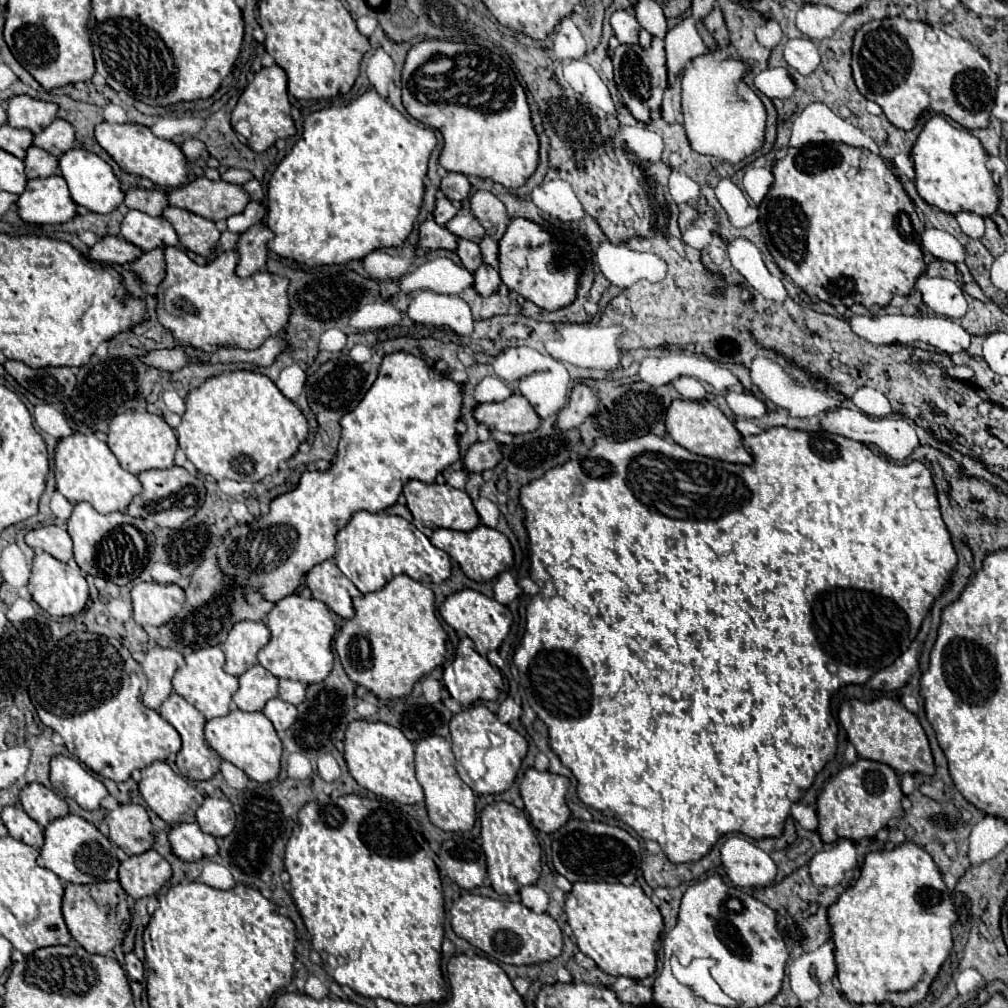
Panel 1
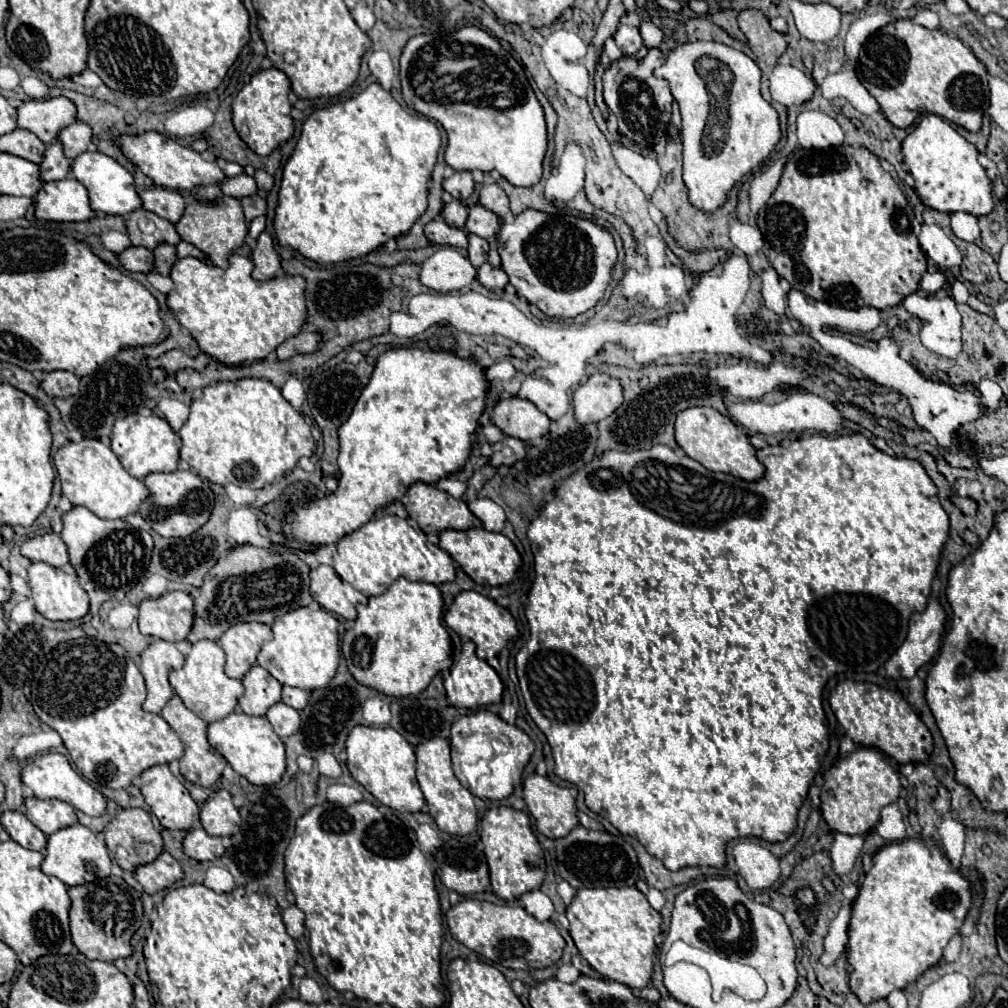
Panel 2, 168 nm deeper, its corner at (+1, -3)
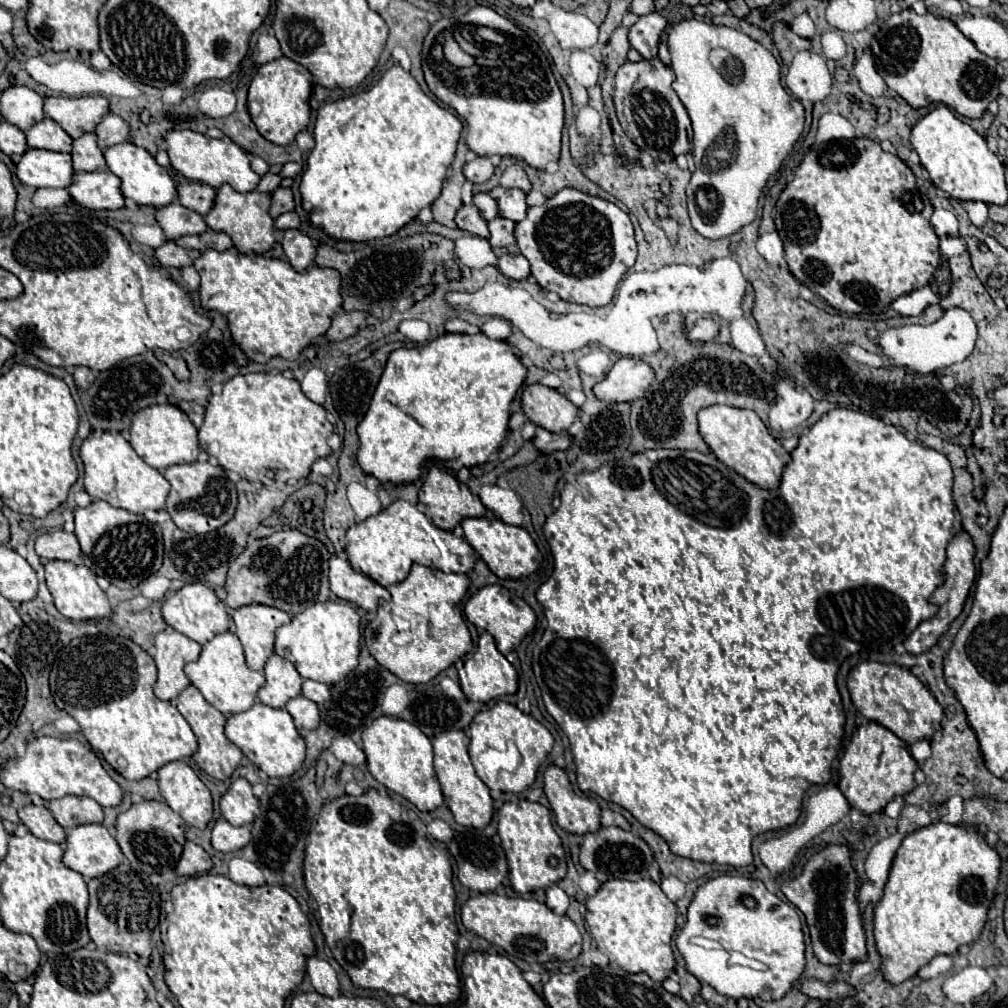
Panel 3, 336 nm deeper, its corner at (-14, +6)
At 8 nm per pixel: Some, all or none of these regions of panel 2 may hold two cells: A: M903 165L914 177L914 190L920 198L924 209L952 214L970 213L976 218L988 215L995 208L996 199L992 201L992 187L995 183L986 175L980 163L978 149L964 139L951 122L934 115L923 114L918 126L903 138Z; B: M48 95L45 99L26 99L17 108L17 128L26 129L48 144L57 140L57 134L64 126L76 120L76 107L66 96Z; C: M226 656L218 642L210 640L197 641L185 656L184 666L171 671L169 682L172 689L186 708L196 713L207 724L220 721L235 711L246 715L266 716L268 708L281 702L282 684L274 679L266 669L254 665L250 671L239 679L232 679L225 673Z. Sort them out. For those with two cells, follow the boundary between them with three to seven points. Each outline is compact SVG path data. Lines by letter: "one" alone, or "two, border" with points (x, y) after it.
A: one
B: one
C: two, border (241, 680), (243, 693), (236, 703), (238, 710)

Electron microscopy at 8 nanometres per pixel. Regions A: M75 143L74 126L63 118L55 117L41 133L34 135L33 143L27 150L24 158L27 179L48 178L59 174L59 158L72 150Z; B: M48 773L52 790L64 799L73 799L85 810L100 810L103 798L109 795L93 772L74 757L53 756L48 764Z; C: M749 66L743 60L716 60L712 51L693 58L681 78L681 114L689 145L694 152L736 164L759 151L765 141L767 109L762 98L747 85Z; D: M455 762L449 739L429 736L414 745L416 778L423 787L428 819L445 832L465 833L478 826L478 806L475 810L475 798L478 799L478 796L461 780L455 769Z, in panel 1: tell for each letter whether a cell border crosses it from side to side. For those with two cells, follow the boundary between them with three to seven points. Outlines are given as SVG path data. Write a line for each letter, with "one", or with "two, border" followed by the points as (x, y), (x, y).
A: two, border (31, 145), (46, 149), (58, 159)
B: one
C: one
D: one

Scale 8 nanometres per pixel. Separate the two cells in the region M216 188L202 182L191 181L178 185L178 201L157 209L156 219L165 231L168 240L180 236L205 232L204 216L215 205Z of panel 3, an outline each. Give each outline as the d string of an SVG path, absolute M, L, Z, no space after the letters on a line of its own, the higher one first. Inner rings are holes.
M191 181L178 185L178 201L182 206L195 210L203 217L215 205L216 188L202 182Z
M179 201L157 209L157 223L165 231L168 240L177 240L180 236L201 234L205 232L207 221L205 218Z

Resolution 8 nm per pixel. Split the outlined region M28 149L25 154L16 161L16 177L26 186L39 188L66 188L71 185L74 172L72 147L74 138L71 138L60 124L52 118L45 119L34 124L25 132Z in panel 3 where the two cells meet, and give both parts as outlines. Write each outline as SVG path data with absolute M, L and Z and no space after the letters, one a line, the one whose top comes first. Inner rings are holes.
M48 117L34 124L25 134L28 148L70 153L74 145L74 138L71 138L60 124Z
M28 148L16 163L16 177L26 186L66 188L71 185L74 172L71 153Z

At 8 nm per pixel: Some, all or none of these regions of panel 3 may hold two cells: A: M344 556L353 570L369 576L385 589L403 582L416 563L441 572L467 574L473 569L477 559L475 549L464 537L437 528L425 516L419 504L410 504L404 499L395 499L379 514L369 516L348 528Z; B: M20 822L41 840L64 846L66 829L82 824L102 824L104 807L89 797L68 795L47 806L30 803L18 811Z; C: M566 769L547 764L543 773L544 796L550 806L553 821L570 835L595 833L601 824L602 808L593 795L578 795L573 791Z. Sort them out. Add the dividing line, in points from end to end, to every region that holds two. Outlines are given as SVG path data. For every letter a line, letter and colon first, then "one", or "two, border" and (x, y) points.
A: one
B: two, border (47, 806), (52, 816), (65, 829)
C: one

